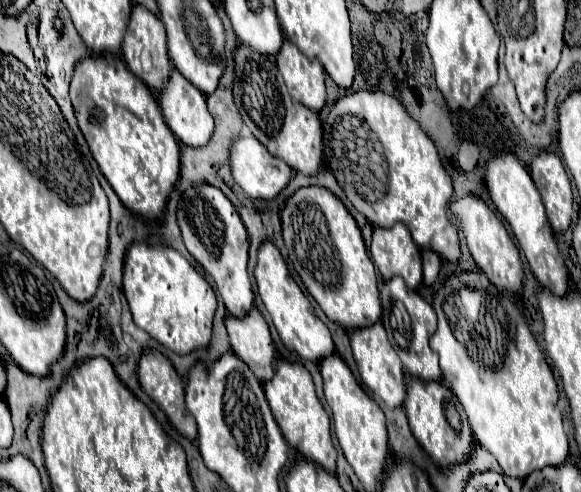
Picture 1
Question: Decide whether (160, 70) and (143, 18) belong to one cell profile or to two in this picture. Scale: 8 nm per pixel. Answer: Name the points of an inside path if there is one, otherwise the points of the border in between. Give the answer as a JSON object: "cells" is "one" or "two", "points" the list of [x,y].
{"cells":"one","points":[[150,47],[145,34]]}

